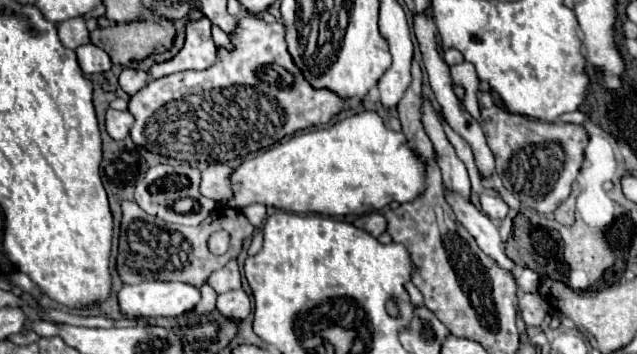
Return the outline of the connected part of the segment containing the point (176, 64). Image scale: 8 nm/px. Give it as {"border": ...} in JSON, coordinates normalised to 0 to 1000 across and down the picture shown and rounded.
{"border":[[[316,48],[312,59],[303,59],[294,71],[290,133],[268,172],[240,184],[240,195],[234,201],[234,218],[250,223],[290,195],[319,201],[338,184],[338,167],[341,167],[341,127],[331,105],[331,59],[325,48]]]}

